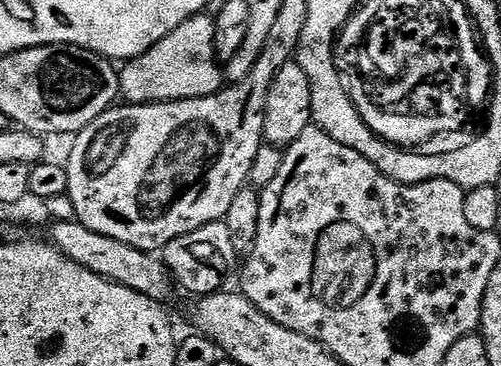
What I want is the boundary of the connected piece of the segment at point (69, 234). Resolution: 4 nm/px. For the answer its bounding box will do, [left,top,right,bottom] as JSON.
[49,222,172,301]

